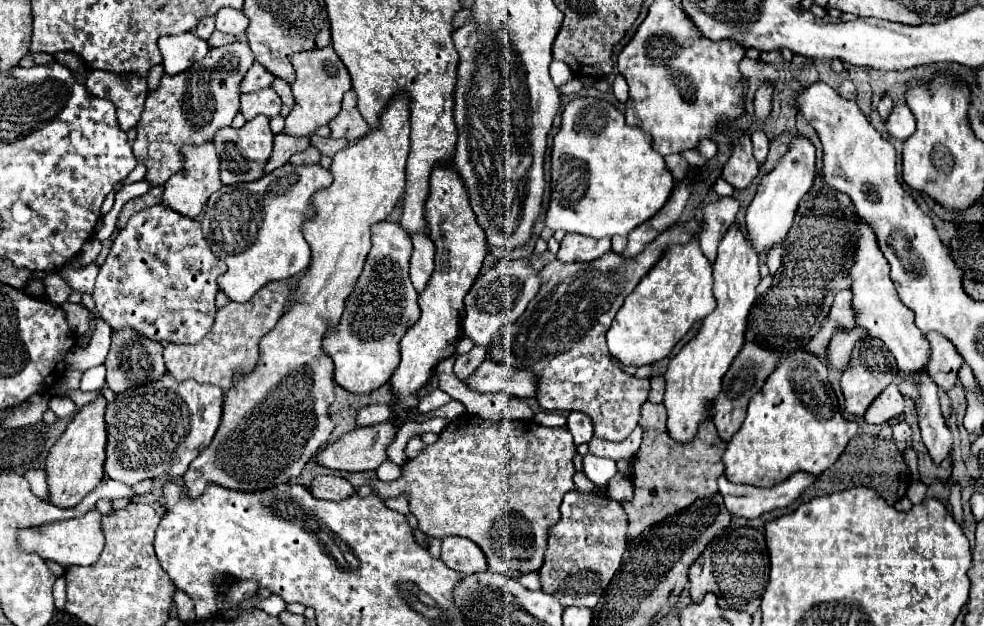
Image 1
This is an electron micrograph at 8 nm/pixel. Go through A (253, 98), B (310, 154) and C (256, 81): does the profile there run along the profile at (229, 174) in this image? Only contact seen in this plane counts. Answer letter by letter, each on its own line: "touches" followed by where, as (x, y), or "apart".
A: touches (258, 115)
B: apart
C: apart

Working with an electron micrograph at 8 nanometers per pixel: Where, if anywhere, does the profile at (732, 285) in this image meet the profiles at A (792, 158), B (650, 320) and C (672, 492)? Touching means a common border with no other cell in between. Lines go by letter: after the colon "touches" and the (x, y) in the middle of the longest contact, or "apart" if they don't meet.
A: touches (753, 249)
B: touches (712, 292)
C: touches (671, 436)

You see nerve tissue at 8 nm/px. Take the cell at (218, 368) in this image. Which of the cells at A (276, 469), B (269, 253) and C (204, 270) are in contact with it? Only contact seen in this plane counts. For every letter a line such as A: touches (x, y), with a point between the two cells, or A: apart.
A: touches (258, 348)
B: touches (256, 293)
C: touches (201, 338)

